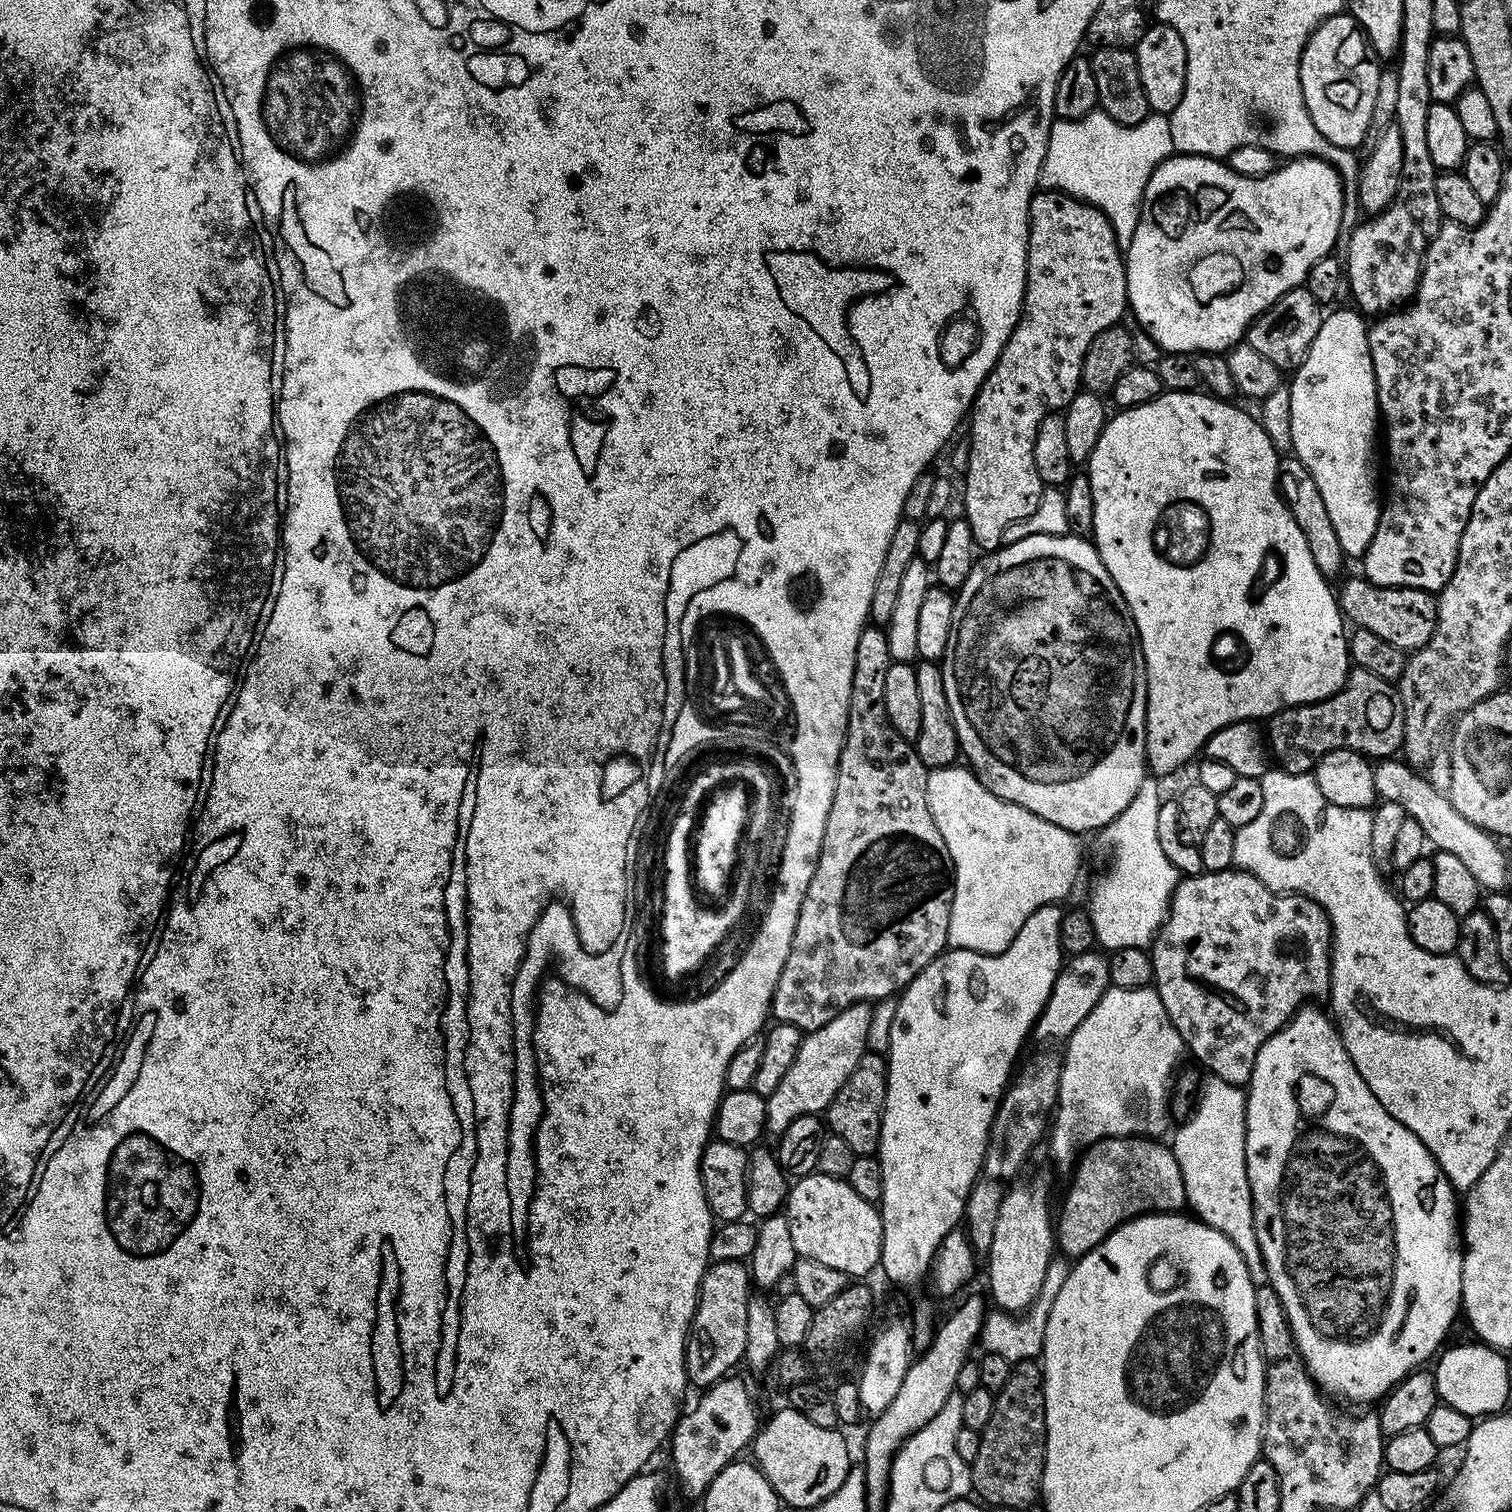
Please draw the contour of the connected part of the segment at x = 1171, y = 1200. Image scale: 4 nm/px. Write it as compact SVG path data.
M1138 1135L1131 1136L1107 1136L1105 1140L1094 1142L1085 1148L1080 1159L1074 1165L1074 1171L1071 1173L1072 1185L1068 1188L1068 1193L1064 1196L1064 1205L1058 1208L1058 1246L1064 1250L1063 1255L1068 1258L1079 1258L1085 1256L1092 1248L1097 1248L1115 1228L1128 1223L1129 1220L1135 1220L1138 1216L1146 1216L1158 1212L1179 1213L1186 1204L1186 1186L1182 1182L1182 1170L1178 1170L1178 1158L1174 1158L1171 1147L1167 1143L1161 1142L1156 1138L1145 1138Z

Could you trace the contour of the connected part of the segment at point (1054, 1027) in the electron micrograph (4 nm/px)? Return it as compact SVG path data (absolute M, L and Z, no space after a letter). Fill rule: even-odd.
M1093 950L1077 956L1068 956L1060 973L1056 975L1056 981L1050 990L1050 998L1046 1006L1036 1019L1034 1036L1040 1040L1067 1041L1072 1032L1078 1030L1078 1026L1082 1026L1086 1014L1090 1014L1094 1006L1098 1006L1102 994L1110 986L1109 978L1108 956L1103 951Z

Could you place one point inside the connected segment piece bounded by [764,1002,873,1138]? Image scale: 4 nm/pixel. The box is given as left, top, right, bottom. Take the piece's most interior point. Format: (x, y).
(827, 1056)

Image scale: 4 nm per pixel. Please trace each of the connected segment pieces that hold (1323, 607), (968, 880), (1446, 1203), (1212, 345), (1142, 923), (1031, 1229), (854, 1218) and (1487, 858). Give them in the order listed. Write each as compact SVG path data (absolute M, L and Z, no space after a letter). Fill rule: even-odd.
M1200 390L1165 391L1155 400L1146 402L1142 406L1117 411L1105 423L1102 434L1098 438L1098 446L1094 446L1094 454L1086 465L1086 475L1090 478L1090 486L1094 490L1092 536L1096 553L1102 558L1110 578L1114 578L1140 635L1144 668L1148 671L1148 709L1146 710L1148 768L1156 771L1157 777L1164 776L1167 772L1178 771L1196 751L1199 753L1203 749L1207 740L1216 731L1222 730L1228 724L1240 721L1259 722L1258 720L1263 716L1263 720L1271 718L1284 708L1312 704L1330 698L1343 687L1350 671L1346 628L1344 632L1346 620L1340 611L1337 593L1333 589L1332 592L1328 589L1329 581L1320 573L1318 566L1314 566L1310 546L1306 546L1306 538L1302 530L1298 530L1298 522L1294 522L1290 510L1284 506L1283 496L1278 494L1276 447L1270 442L1270 438L1266 438L1266 430L1253 413L1251 416L1250 413L1243 412L1232 404L1234 403L1227 399L1216 399L1215 396ZM1176 496L1192 496L1192 500L1200 500L1200 504L1208 504L1208 508L1224 508L1224 520L1221 520L1224 529L1220 532L1220 537L1223 549L1230 552L1236 560L1236 565L1228 558L1219 562L1211 555L1208 560L1204 560L1204 564L1200 564L1200 568L1192 568L1192 572L1184 572L1184 568L1168 568L1168 564L1160 564L1160 560L1156 560L1156 552L1152 552L1152 544L1148 544L1148 532L1152 532L1152 520L1156 520L1156 512L1160 512L1160 508L1164 508L1168 500L1176 500Z
M967 766L934 768L926 782L926 798L930 814L938 826L938 834L950 850L954 887L948 943L952 948L996 956L1010 946L1013 936L1022 930L1022 922L1044 904L1056 904L1076 884L1080 872L1080 844L1077 833L1054 826L1038 814L1017 804L999 800Z
M1312 1006L1301 1007L1300 1011L1295 1012L1292 1019L1277 1030L1256 1055L1252 1078L1246 1085L1246 1174L1250 1178L1254 1226L1268 1275L1267 1283L1272 1285L1274 1294L1278 1294L1282 1310L1286 1310L1288 1325L1308 1373L1329 1397L1341 1396L1344 1400L1364 1404L1360 1406L1368 1406L1371 1400L1379 1401L1387 1396L1411 1372L1427 1365L1424 1363L1428 1359L1431 1361L1441 1351L1456 1315L1461 1315L1464 1248L1462 1228L1458 1223L1458 1192L1443 1176L1438 1162L1430 1150L1426 1150L1424 1143L1413 1132L1406 1130L1406 1126L1402 1126L1402 1122L1398 1122L1398 1118L1394 1118L1390 1110L1386 1110L1386 1106L1374 1098L1370 1086L1362 1082L1362 1074L1358 1074L1333 1017L1327 1011L1319 1012L1316 1008L1308 1007Z
M1173 154L1164 160L1150 174L1150 182L1146 182L1144 198L1140 201L1140 217L1134 230L1134 238L1126 249L1126 267L1128 270L1128 308L1136 315L1139 327L1152 339L1157 347L1165 353L1186 352L1227 353L1236 347L1248 335L1248 328L1258 316L1282 294L1292 288L1299 288L1308 279L1310 266L1318 262L1318 258L1329 255L1340 236L1340 223L1344 220L1344 191L1346 185L1339 172L1326 160L1315 156L1292 158L1285 166L1277 167L1269 176L1243 176L1229 168L1223 159L1214 156L1186 156Z
M1145 778L1138 794L1130 798L1126 810L1118 814L1106 825L1099 829L1098 836L1104 839L1106 847L1112 851L1112 865L1104 872L1104 877L1092 888L1092 897L1086 903L1088 921L1096 935L1096 944L1104 950L1115 950L1134 946L1135 948L1148 948L1156 938L1160 925L1164 923L1168 914L1168 903L1172 900L1172 891L1180 883L1182 877L1174 866L1170 866L1170 858L1162 851L1158 843L1158 810L1162 803L1160 788L1152 778Z
M1024 1174L1019 1177L1009 1188L1008 1193L1002 1198L1002 1206L998 1206L998 1222L994 1222L994 1242L990 1242L986 1253L986 1259L988 1259L988 1288L992 1291L992 1300L997 1309L1001 1309L1007 1313L1020 1314L1027 1310L1036 1298L1039 1297L1039 1291L1042 1290L1042 1282L1046 1278L1048 1273L1048 1267L1052 1265L1054 1259L1054 1253L1052 1253L1052 1246L1054 1250L1054 1204L1048 1199L1052 1196L1052 1188L1048 1185L1048 1180L1044 1176L1028 1176Z
M813 1172L810 1176L801 1176L789 1187L786 1201L786 1215L790 1222L790 1239L794 1241L797 1257L814 1258L814 1262L823 1262L825 1266L834 1266L850 1278L864 1278L864 1275L880 1262L884 1223L876 1204L866 1202L848 1185L847 1179L839 1180L833 1176L823 1176Z
M1400 758L1381 759L1374 767L1374 786L1381 801L1401 804L1405 813L1422 826L1422 834L1436 852L1455 854L1478 878L1481 889L1504 890L1508 885L1508 856L1499 848L1497 837L1483 828L1466 822L1458 810L1454 810L1451 799L1445 793L1434 790L1430 782L1417 769L1408 767Z

